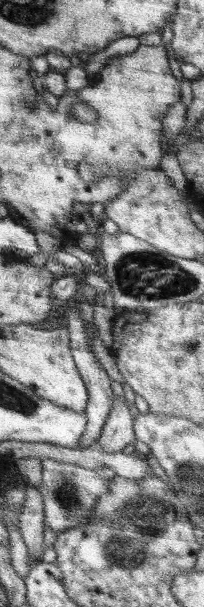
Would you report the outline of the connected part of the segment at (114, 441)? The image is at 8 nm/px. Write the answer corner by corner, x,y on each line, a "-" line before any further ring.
113,395
113,408
98,439
98,444
105,453
122,451
135,440
134,418
135,414
129,410
125,397

